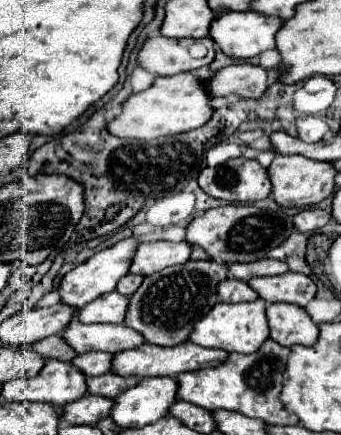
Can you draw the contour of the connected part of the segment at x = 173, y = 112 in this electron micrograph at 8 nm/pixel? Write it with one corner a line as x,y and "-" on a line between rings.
191,71
177,73
171,77
157,77
153,87
129,97
129,101
123,105
121,115
109,123
109,131
119,137
147,141
147,139
155,139
163,135
177,135
177,133
201,127
213,115
213,107
209,105
211,97
203,83
205,79
197,77

